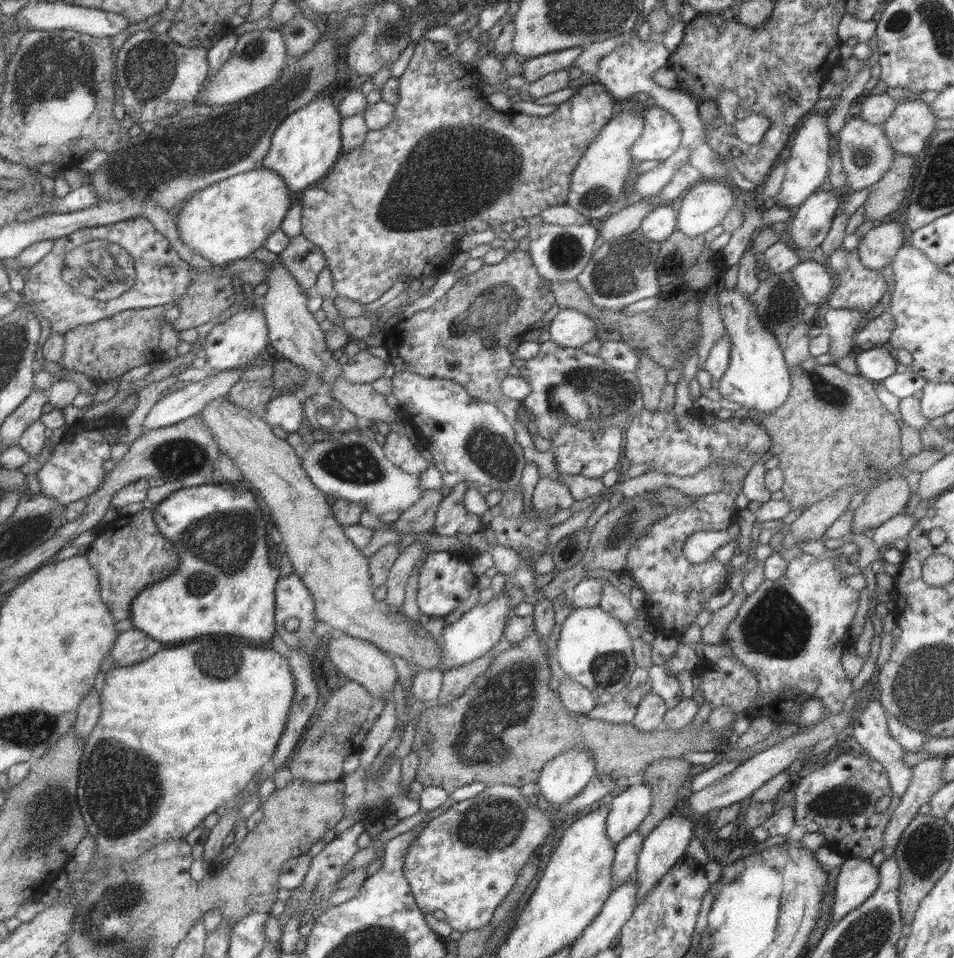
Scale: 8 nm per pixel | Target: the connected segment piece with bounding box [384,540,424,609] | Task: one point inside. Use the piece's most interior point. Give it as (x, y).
(403, 565)

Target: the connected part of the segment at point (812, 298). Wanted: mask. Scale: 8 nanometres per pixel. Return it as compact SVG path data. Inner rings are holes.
M806 256L790 269L807 304L818 305L832 293L833 280L827 270L825 266Z

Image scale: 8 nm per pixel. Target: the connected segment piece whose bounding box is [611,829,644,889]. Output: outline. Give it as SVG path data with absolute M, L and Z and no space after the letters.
M639 830L631 832L629 836L619 840L615 846L615 855L613 865L611 865L611 888L617 888L625 884L637 869L637 859L641 845L643 845L643 836Z

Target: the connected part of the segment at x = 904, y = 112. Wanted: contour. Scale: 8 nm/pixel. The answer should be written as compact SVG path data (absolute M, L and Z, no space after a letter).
M915 99L897 102L891 116L881 126L895 153L918 158L938 123L929 104Z

